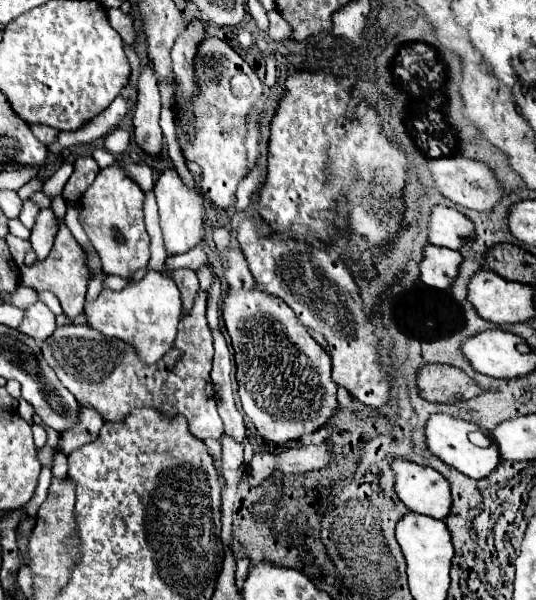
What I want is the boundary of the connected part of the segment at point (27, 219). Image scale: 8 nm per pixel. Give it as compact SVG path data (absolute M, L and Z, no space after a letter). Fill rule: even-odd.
M28 199L23 203L23 208L21 210L21 214L19 215L19 220L28 228L32 229L36 216L39 212L40 208L35 204L32 200Z

